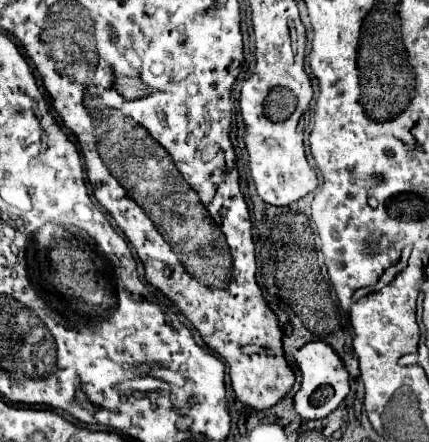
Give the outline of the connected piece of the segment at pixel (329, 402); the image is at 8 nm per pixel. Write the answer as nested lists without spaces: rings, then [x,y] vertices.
[[[317,340],[317,342],[309,342],[309,344],[305,344],[303,348],[297,350],[295,364],[297,364],[299,372],[301,372],[301,388],[293,398],[295,412],[303,420],[325,418],[349,394],[349,374],[347,374],[343,362],[339,360],[339,356],[333,352],[333,348],[327,342]]]

